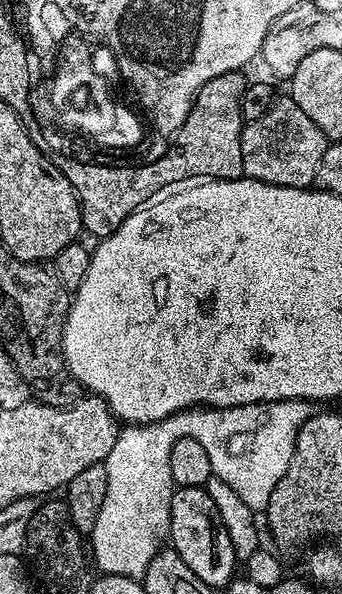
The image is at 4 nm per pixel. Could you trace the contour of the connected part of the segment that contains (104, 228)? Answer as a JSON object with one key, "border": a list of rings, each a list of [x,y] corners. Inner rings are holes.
{"border":[[[243,71],[221,73],[213,81],[205,81],[196,93],[185,125],[173,137],[171,148],[160,159],[143,163],[140,167],[102,167],[99,163],[84,161],[79,166],[79,183],[75,195],[83,214],[83,231],[95,235],[96,240],[112,235],[125,217],[139,210],[156,194],[155,187],[179,185],[182,179],[242,179],[241,133],[244,129],[243,98],[247,92],[248,76]]]}

